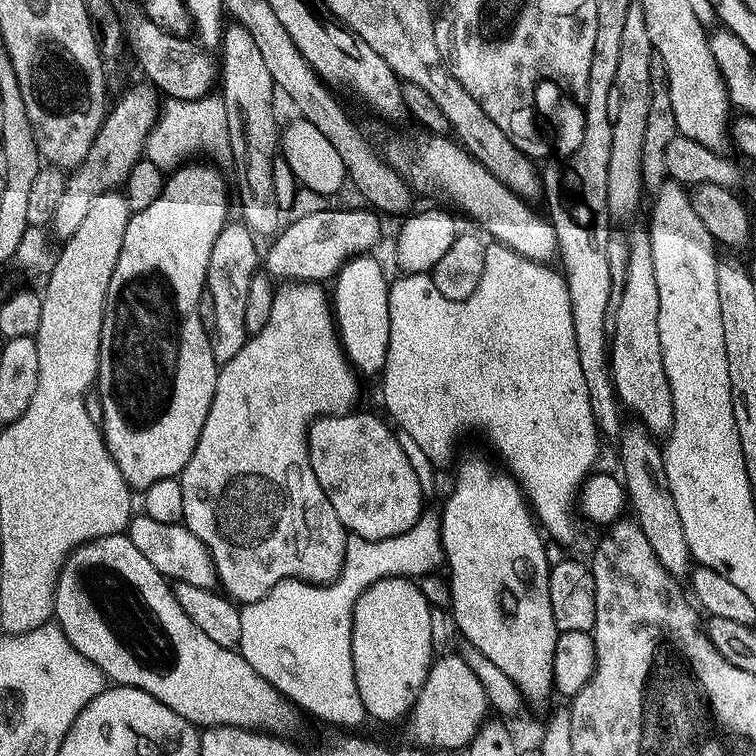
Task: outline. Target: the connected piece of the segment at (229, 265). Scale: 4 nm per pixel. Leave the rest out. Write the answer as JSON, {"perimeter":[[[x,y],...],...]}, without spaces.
{"perimeter":[[[229,222],[214,238],[214,250],[210,250],[206,290],[214,298],[214,331],[211,333],[212,353],[217,365],[230,362],[238,350],[248,341],[246,326],[246,294],[250,290],[250,278],[258,271],[257,237],[242,222]]]}

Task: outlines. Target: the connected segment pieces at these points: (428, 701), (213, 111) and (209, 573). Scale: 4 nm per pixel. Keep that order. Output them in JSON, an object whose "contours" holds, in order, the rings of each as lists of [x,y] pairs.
{"contours":[[[[452,654],[452,656],[442,657],[441,660],[440,657],[433,659],[432,669],[428,672],[426,682],[422,686],[411,712],[406,717],[406,725],[408,724],[408,732],[412,735],[413,742],[421,744],[421,749],[450,748],[459,750],[460,748],[460,750],[464,750],[476,737],[480,725],[485,723],[487,716],[484,715],[489,715],[489,712],[486,690],[482,690],[482,682],[478,682],[474,670],[470,670],[470,666],[466,666],[466,662],[460,655]]],[[[209,94],[192,101],[165,99],[159,109],[155,126],[148,132],[144,156],[154,162],[154,166],[165,170],[175,170],[193,158],[204,157],[216,161],[224,156],[225,159],[230,152],[228,115],[223,99],[215,95]]],[[[136,514],[128,522],[126,535],[130,538],[130,542],[134,542],[134,546],[138,546],[138,550],[142,550],[142,554],[146,554],[148,561],[154,565],[154,570],[161,572],[169,581],[203,588],[217,587],[216,567],[211,554],[203,542],[184,527],[183,523],[154,522],[154,518]]]]}

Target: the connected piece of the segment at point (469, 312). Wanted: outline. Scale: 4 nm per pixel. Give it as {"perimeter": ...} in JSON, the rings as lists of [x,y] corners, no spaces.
{"perimeter":[[[489,243],[485,250],[485,266],[481,281],[478,282],[477,289],[464,301],[452,301],[450,298],[443,297],[427,272],[397,275],[397,280],[395,277],[388,285],[390,342],[386,350],[384,370],[379,380],[381,379],[380,392],[384,395],[384,408],[388,411],[387,419],[399,431],[410,434],[410,438],[418,442],[418,447],[425,452],[426,458],[430,458],[433,466],[440,466],[451,458],[452,447],[455,446],[456,439],[467,428],[477,428],[478,431],[485,432],[489,442],[500,451],[500,456],[504,459],[503,467],[511,472],[513,478],[519,482],[520,489],[527,496],[529,505],[534,509],[539,527],[549,537],[552,535],[558,543],[568,544],[576,532],[576,520],[572,517],[572,508],[574,512],[574,505],[577,503],[580,489],[584,487],[584,481],[597,467],[596,455],[600,452],[602,440],[596,430],[594,414],[590,410],[590,394],[586,390],[586,378],[582,378],[582,365],[578,363],[578,345],[574,342],[574,318],[570,306],[568,283],[564,281],[559,271],[554,272],[550,268],[552,267],[518,255],[517,252],[504,247],[503,244]]]}

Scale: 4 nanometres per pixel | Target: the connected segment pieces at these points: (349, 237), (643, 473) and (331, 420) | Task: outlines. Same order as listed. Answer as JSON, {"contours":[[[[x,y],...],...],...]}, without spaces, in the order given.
{"contours":[[[[364,208],[308,212],[293,224],[285,223],[269,243],[273,244],[269,246],[268,253],[265,256],[263,253],[263,271],[276,282],[331,281],[344,263],[354,256],[371,253],[372,247],[380,240],[381,217],[375,211]]],[[[635,427],[629,432],[627,429],[618,440],[620,460],[624,463],[622,479],[624,489],[628,491],[631,515],[642,534],[646,534],[646,542],[650,542],[654,549],[654,558],[658,558],[658,562],[666,566],[671,576],[687,577],[694,567],[694,561],[690,554],[690,546],[686,542],[686,533],[682,531],[682,518],[678,514],[678,506],[674,506],[674,494],[670,494],[668,489],[668,479],[664,473],[664,453],[657,441],[645,432],[643,427]]],[[[360,411],[344,412],[341,416],[319,416],[312,421],[308,428],[310,466],[314,470],[314,478],[318,478],[318,486],[322,486],[330,506],[334,506],[334,514],[338,514],[351,535],[367,540],[394,538],[420,521],[420,514],[426,508],[426,489],[418,482],[410,460],[396,441],[396,432],[374,413]]]]}

